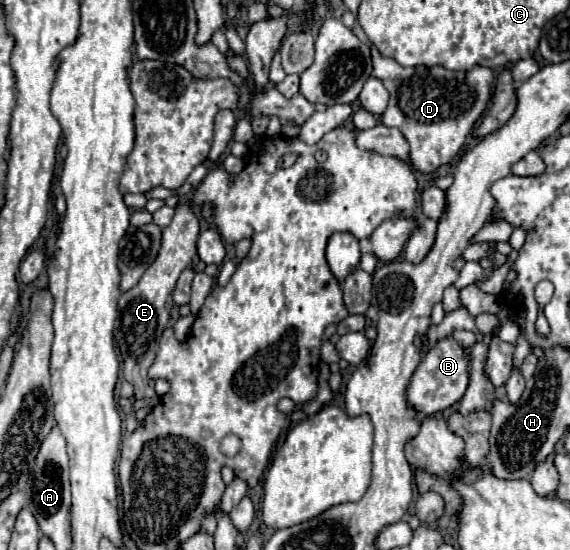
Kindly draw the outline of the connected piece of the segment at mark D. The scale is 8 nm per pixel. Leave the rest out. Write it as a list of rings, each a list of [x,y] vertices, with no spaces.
[[[374,46],[372,50],[372,76],[382,80],[386,90],[390,92],[390,102],[380,122],[384,126],[398,128],[410,144],[408,162],[414,170],[422,174],[430,174],[440,166],[446,166],[452,158],[462,150],[466,136],[472,132],[476,120],[482,116],[490,92],[494,72],[484,66],[474,66],[472,70],[452,72],[444,66],[418,66],[404,68],[390,58],[384,58]]]

